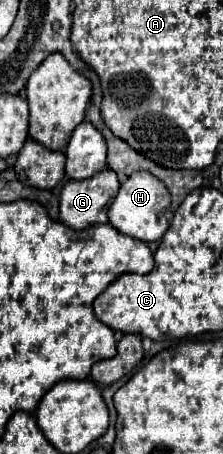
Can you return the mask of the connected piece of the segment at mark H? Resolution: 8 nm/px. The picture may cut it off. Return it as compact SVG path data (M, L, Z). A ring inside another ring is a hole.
M136 171L120 185L120 191L118 191L114 203L108 209L108 221L120 233L126 233L126 235L136 237L136 239L146 241L146 243L156 241L168 229L170 201L172 201L170 193L168 193L166 185L158 177L154 177L148 171Z

